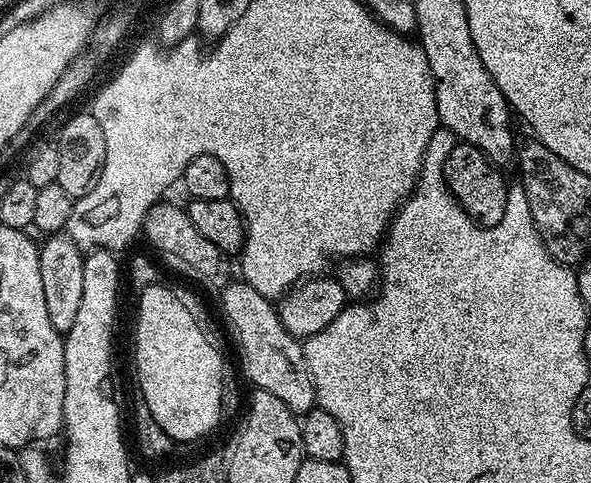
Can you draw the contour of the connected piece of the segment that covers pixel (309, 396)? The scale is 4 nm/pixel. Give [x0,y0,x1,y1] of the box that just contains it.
[219,280,317,414]

